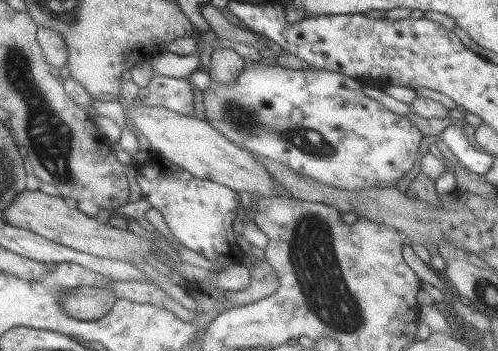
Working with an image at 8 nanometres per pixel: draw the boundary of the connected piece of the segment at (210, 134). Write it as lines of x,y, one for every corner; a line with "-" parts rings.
138,100
132,102
134,104
128,111
125,110
125,116
131,118
133,129
141,131
151,143
152,151
168,162
197,179
217,182
237,193
250,193
255,199
287,197
285,190
277,184
277,180
273,180
261,162
248,151
233,145
221,132
213,129
206,119
199,119
193,114
183,116
164,106
145,106

